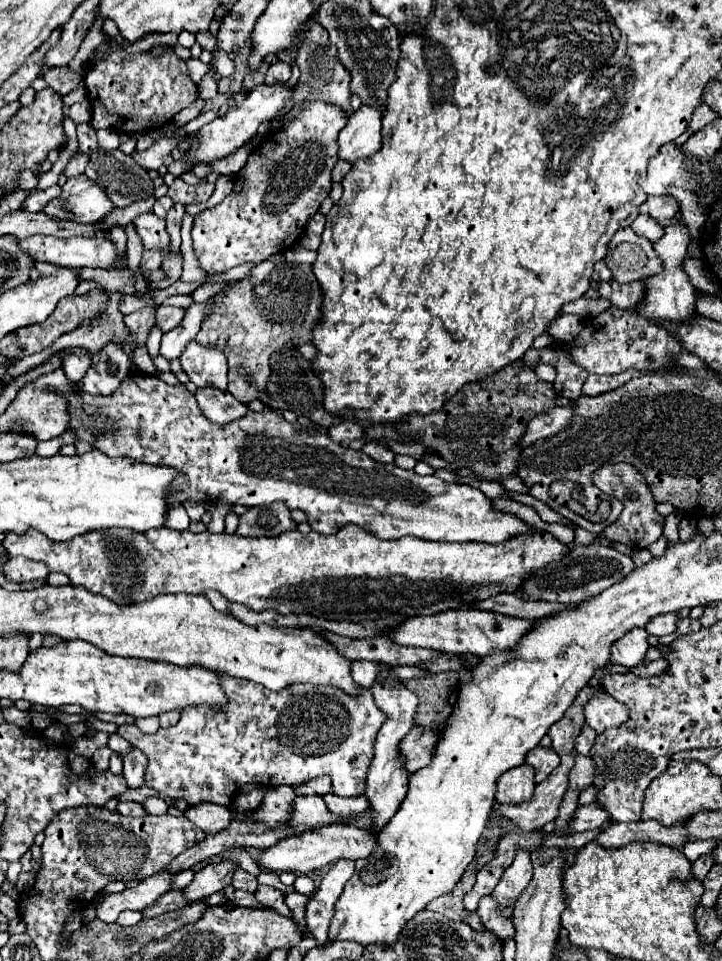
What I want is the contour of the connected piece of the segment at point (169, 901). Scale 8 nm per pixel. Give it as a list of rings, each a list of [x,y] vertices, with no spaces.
[[[171,889],[163,897],[159,897],[155,905],[151,905],[149,909],[143,909],[143,917],[157,917],[165,911],[175,911],[183,905],[191,905],[191,901],[183,897],[183,889]]]

